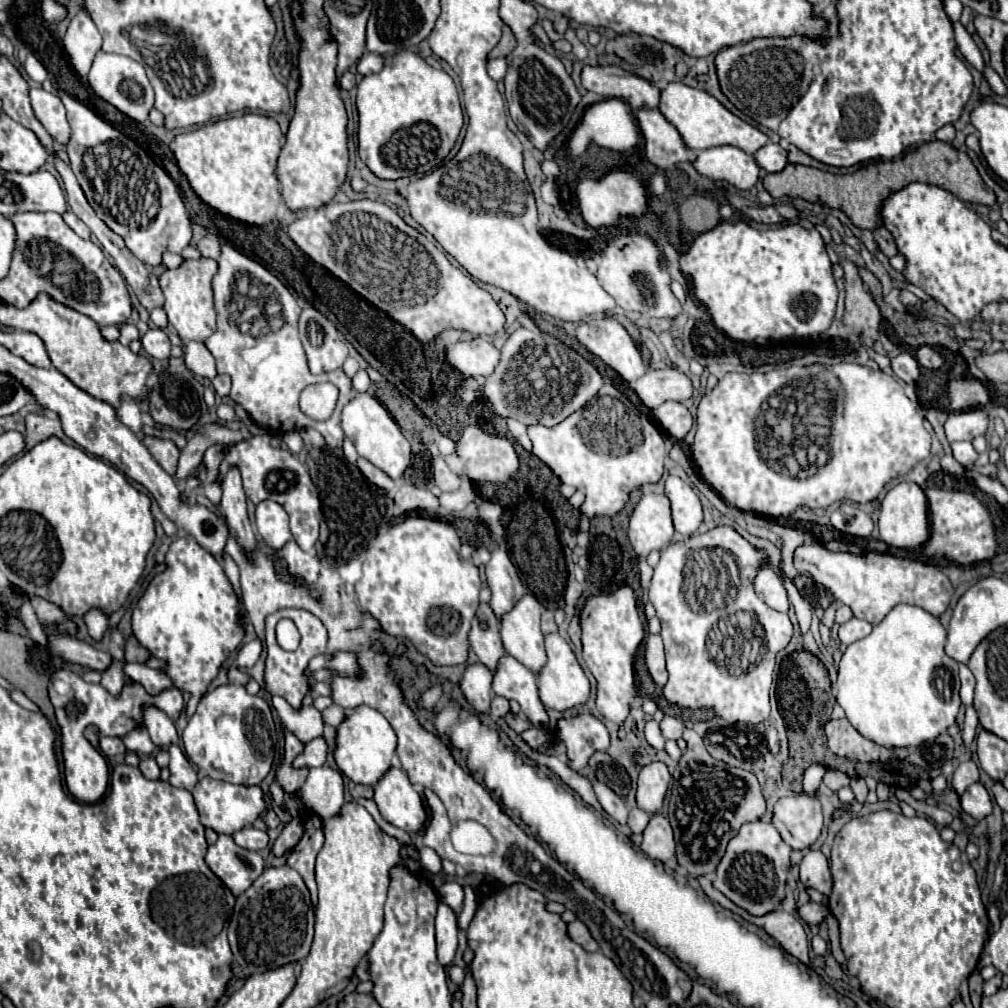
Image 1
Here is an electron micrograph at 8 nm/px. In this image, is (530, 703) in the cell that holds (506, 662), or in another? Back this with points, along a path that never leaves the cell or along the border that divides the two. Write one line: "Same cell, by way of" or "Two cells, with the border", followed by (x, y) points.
Same cell, by way of (531, 684)

